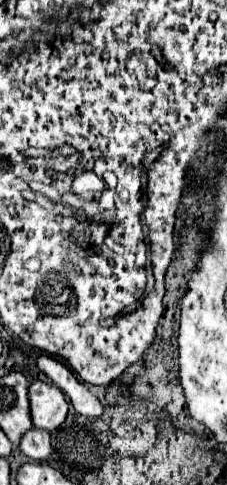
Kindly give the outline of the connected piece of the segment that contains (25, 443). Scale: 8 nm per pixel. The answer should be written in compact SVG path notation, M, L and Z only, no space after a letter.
M32 427L30 431L26 431L26 433L22 435L18 447L20 447L20 451L22 451L24 455L28 455L30 459L42 461L42 459L46 459L46 457L50 455L50 451L52 451L50 433L44 431L44 429L34 429L34 427Z

